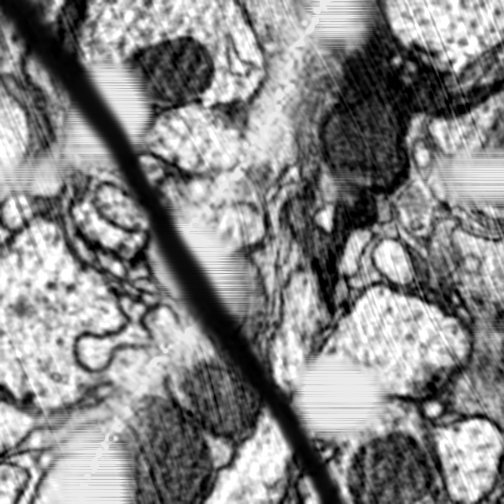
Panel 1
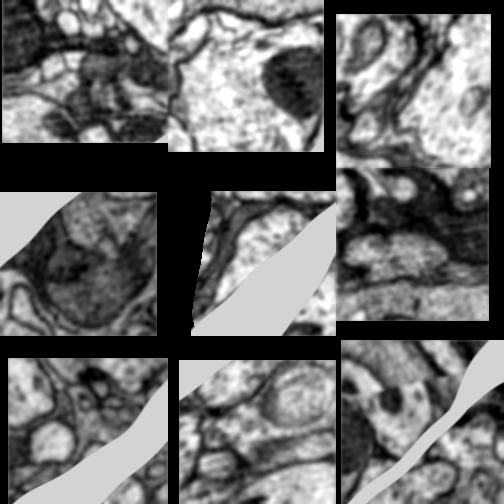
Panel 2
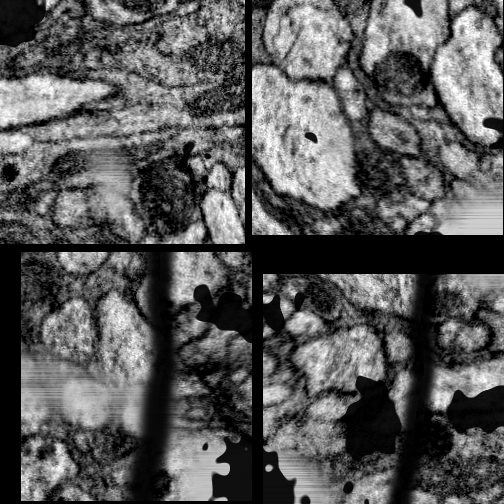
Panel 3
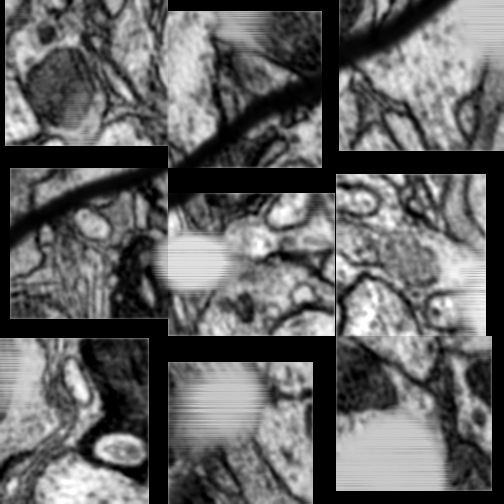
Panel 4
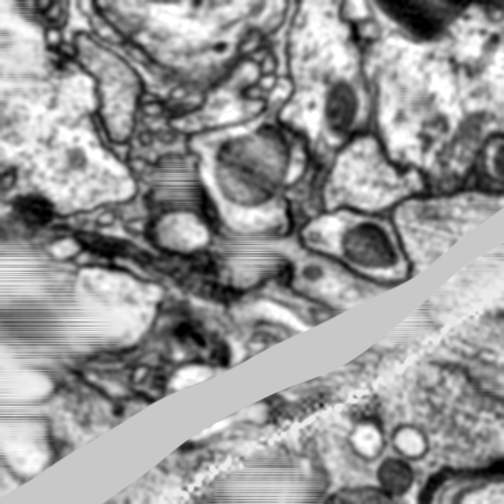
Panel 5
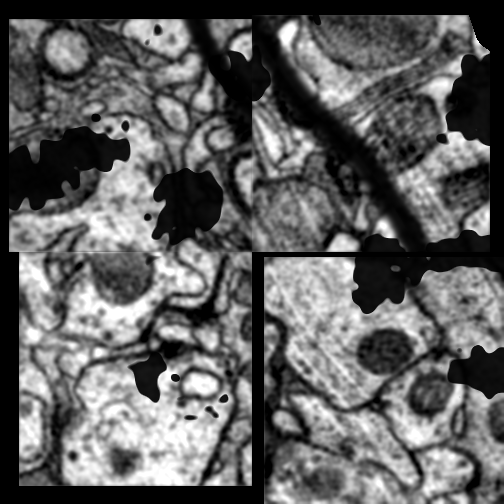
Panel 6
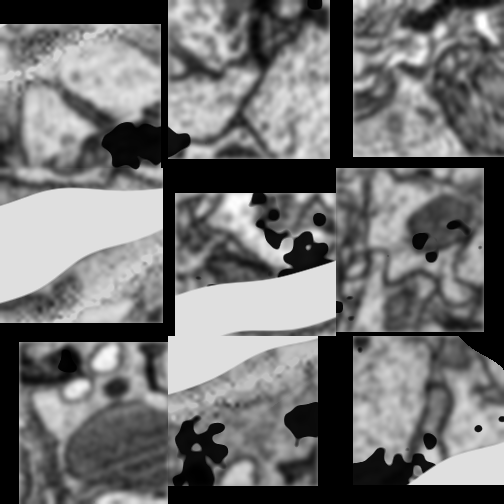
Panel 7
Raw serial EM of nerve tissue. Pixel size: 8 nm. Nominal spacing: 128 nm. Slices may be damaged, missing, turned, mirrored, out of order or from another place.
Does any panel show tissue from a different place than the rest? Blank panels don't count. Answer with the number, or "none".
3

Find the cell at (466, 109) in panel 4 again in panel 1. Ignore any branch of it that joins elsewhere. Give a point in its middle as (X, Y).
(19, 209)

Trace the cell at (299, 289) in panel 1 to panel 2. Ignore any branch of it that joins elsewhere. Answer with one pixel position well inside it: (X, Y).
(53, 441)

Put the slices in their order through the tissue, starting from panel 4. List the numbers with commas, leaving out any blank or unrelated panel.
4, 1, 2, 6, 7, 5

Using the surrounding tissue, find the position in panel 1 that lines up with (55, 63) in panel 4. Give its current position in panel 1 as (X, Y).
(391, 500)

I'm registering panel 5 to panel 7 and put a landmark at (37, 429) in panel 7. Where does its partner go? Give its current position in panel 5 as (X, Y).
(306, 462)

